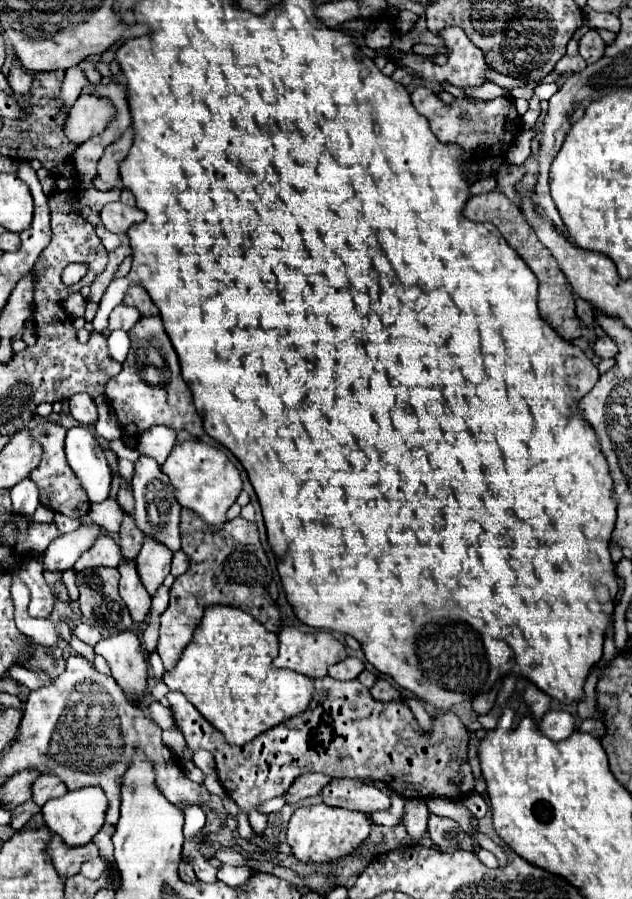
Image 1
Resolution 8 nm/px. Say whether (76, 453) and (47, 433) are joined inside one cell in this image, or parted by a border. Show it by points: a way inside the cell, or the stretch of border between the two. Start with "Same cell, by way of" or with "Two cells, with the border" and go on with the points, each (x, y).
Two cells, with the border (67, 430), (65, 455), (72, 472), (76, 475), (82, 490), (87, 494), (88, 500), (91, 503)

